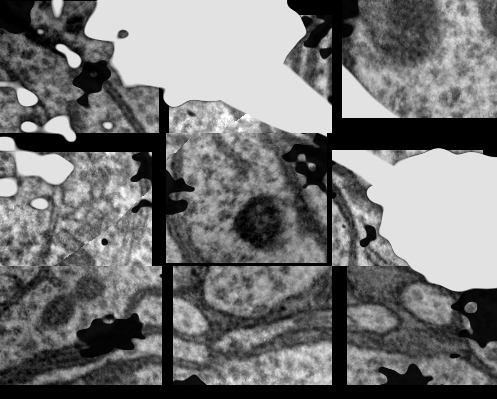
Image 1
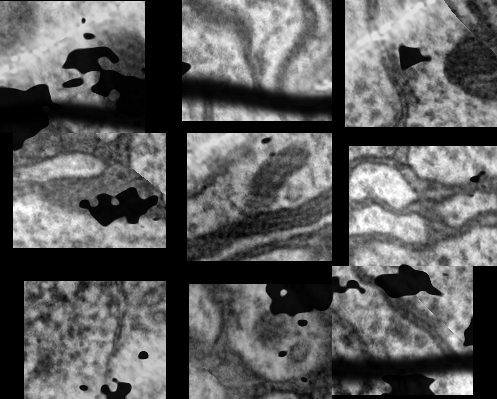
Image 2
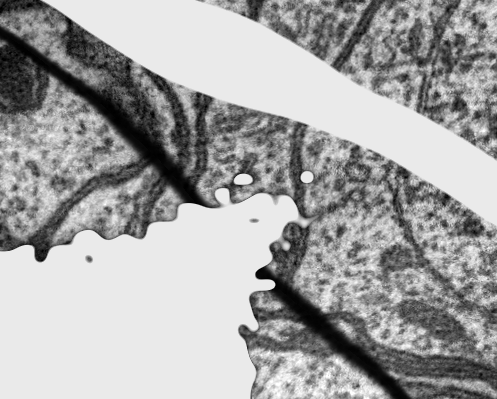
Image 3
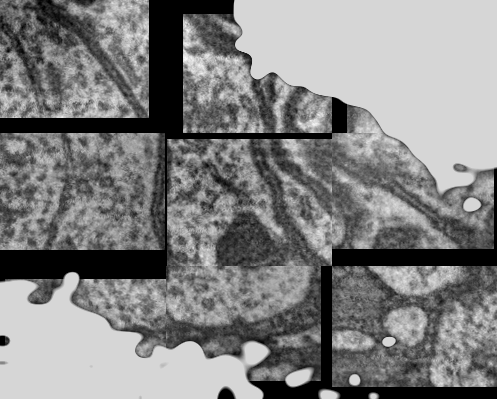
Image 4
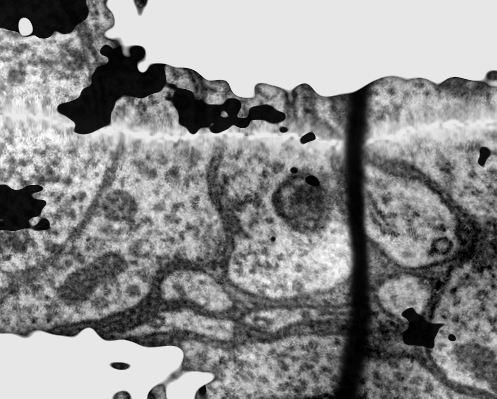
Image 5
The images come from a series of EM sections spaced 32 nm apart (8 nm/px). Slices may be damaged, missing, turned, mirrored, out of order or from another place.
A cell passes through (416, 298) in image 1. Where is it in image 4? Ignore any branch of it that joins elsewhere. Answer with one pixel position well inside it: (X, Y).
(407, 325)

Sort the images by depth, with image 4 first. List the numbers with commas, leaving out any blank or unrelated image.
4, 2, 3, 5, 1

